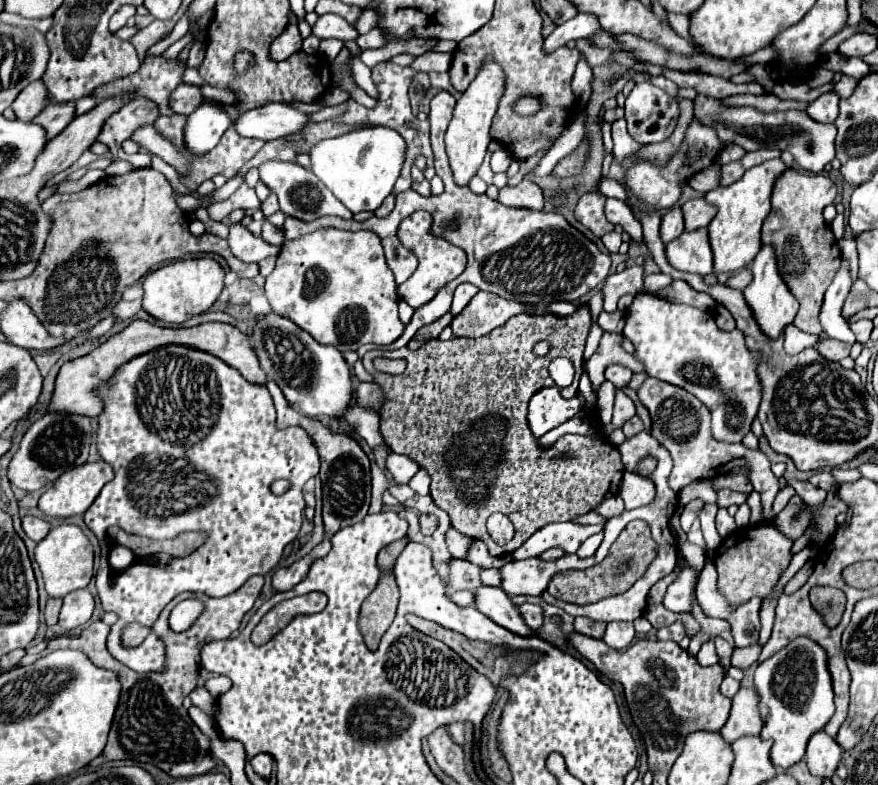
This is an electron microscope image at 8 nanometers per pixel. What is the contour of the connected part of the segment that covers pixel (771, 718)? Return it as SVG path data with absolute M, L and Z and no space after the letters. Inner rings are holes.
M807 635L795 637L787 647L759 663L755 671L755 691L759 695L759 713L763 719L761 737L773 741L771 761L779 769L791 767L803 759L809 737L823 729L835 713L827 651Z

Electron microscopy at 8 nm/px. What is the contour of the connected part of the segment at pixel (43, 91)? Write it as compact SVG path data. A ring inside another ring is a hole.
M39 79L39 81L31 83L31 87L25 87L19 93L19 99L15 99L15 103L11 107L13 107L15 115L17 115L17 119L31 121L31 119L35 119L35 115L39 115L49 105L47 101L49 101L47 87Z

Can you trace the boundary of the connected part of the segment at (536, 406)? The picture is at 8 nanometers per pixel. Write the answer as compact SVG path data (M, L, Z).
M557 387L537 391L529 401L529 425L535 437L545 435L553 427L569 421L577 411L583 409L583 397L563 399Z

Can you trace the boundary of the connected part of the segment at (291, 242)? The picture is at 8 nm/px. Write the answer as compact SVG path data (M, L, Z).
M317 229L297 239L287 239L277 255L277 265L265 281L265 293L275 313L289 317L323 345L335 345L339 351L355 351L365 343L387 345L403 333L403 323L397 317L395 277L387 267L381 239L373 231L343 231Z

